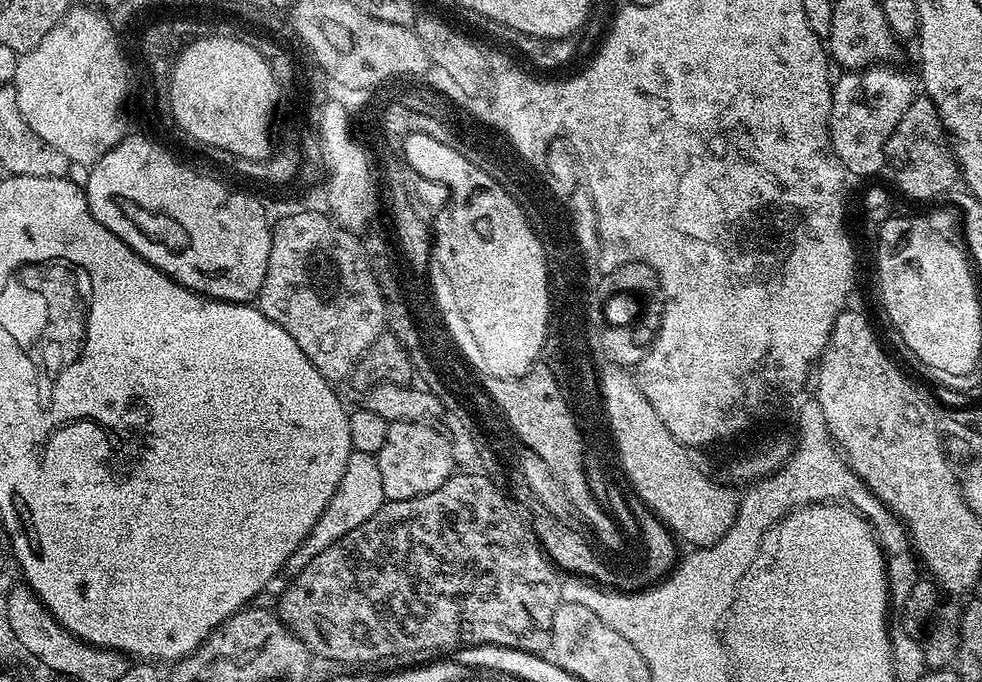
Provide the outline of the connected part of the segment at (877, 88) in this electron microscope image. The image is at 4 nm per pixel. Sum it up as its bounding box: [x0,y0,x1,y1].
[828,66,918,178]

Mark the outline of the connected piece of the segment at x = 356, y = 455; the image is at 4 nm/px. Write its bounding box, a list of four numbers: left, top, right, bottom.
[284,451,384,577]

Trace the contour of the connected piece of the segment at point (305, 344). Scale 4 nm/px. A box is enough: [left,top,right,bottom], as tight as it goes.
[258,216,380,381]

